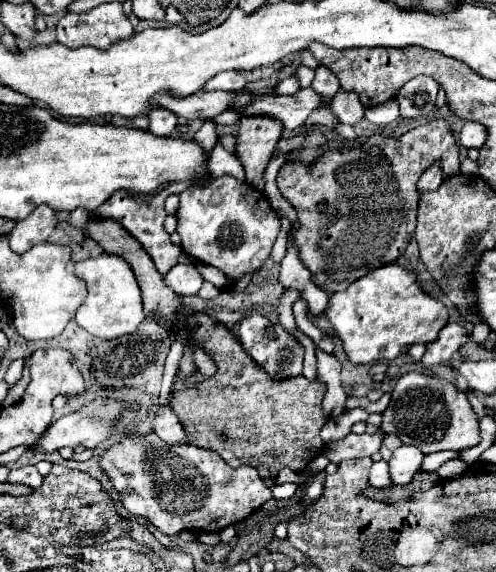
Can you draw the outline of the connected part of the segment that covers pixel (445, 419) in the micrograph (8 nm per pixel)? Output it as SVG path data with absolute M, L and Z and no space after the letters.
M415 371L401 375L393 387L381 429L397 435L405 445L421 449L421 453L435 453L443 449L459 451L479 443L479 423L467 395L441 377L429 377Z

